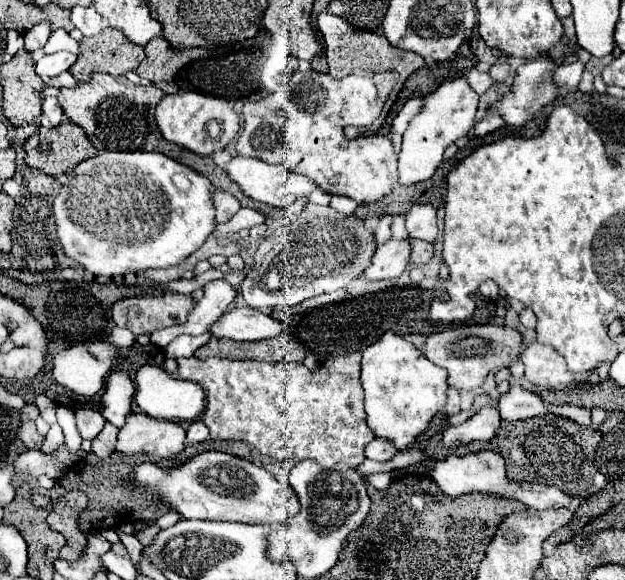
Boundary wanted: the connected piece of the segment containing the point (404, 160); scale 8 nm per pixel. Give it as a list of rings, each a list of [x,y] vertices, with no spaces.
[[[452,79],[442,83],[436,91],[424,97],[424,107],[416,115],[402,137],[402,149],[398,159],[400,185],[414,185],[430,179],[442,163],[442,153],[456,139],[468,135],[474,125],[474,115],[478,107],[478,95],[468,87],[464,79]]]

